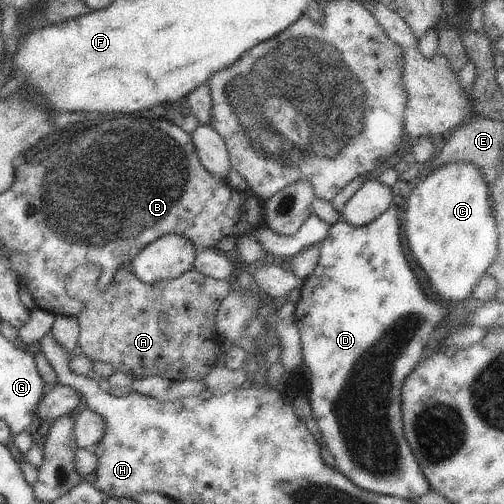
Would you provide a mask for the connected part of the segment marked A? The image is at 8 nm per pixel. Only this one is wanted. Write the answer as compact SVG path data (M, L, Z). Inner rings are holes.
M86 263L71 273L67 282L68 293L74 300L83 303L81 313L76 317L79 322L77 345L82 354L94 361L108 362L115 371L126 372L134 380L160 376L179 384L186 384L188 380L203 380L214 366L222 363L218 348L222 346L223 339L215 327L215 312L235 282L221 281L192 268L174 280L147 283L140 280L126 264L118 267L110 284L99 291L101 272L100 265Z

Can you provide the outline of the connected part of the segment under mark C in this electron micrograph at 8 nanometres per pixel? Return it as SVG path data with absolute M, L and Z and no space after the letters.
M450 161L429 172L407 198L403 230L410 254L428 274L438 298L462 302L499 251L495 202L482 168L470 161Z

